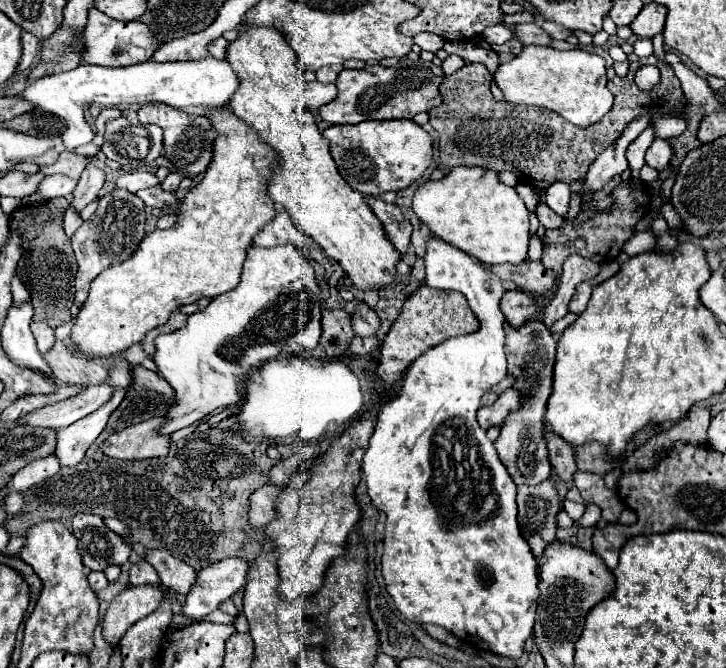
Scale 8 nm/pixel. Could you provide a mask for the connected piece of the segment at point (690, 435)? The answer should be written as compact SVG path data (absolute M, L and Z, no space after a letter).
M694 406L684 420L676 424L676 442L706 444L706 428L710 424L710 408Z

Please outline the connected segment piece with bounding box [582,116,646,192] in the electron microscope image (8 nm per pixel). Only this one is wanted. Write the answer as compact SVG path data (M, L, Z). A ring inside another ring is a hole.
M646 116L634 118L632 122L626 124L622 136L614 144L610 144L610 148L600 152L600 156L590 164L590 170L586 174L586 182L582 184L582 192L584 190L594 190L594 192L600 190L612 178L620 176L628 168L626 148L644 128L646 128Z

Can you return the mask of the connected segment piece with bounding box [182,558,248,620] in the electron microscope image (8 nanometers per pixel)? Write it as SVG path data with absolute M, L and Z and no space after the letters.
M226 558L204 568L197 573L196 582L185 598L182 614L196 620L210 614L220 602L244 588L246 572L248 562L242 558Z

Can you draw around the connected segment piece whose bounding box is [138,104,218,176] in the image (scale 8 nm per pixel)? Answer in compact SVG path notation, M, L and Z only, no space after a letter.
M144 104L138 110L138 118L140 118L140 122L158 124L164 130L166 158L176 166L178 172L182 172L184 176L206 172L206 168L212 160L212 146L218 136L218 132L214 130L212 122L206 116L186 114L176 108L168 108L168 104Z

